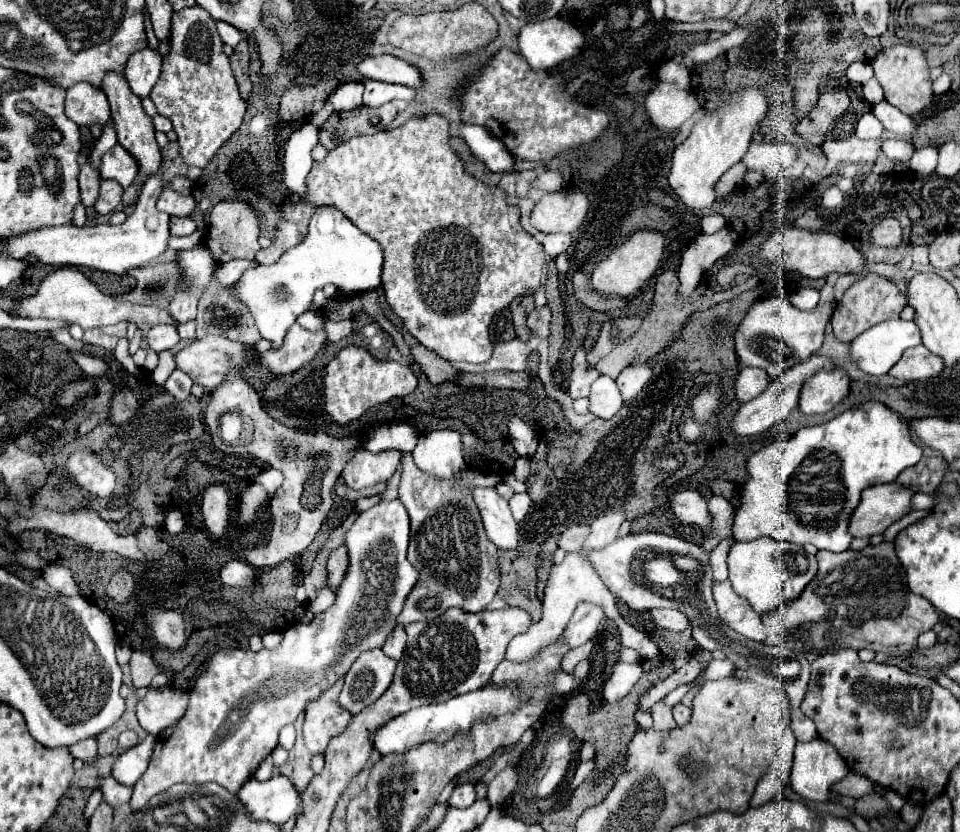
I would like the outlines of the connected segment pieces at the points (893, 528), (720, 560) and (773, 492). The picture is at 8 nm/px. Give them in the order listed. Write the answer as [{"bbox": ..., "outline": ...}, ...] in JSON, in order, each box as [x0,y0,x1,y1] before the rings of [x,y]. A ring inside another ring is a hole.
[{"bbox":[883,509,929,541],"outline":[[[929,509],[918,510],[902,517],[900,520],[896,521],[885,530],[883,533],[884,541],[892,540],[901,530],[924,518],[929,512]]]},{"bbox":[710,538,734,580],"outline":[[[724,538],[712,552],[710,552],[710,566],[714,572],[714,580],[726,580],[728,570],[726,570],[726,556],[730,552],[730,546],[734,544],[734,538]]]},{"bbox":[732,402,922,552],"outline":[[[864,402],[858,408],[846,410],[830,422],[806,426],[786,442],[774,442],[752,454],[746,470],[748,480],[742,488],[742,504],[736,510],[732,534],[736,540],[756,540],[770,536],[780,542],[814,544],[818,550],[844,552],[850,548],[854,536],[848,532],[848,520],[860,504],[864,488],[882,482],[894,482],[898,474],[916,466],[922,458],[922,448],[916,446],[908,434],[904,418],[890,412],[880,402]]]}]

